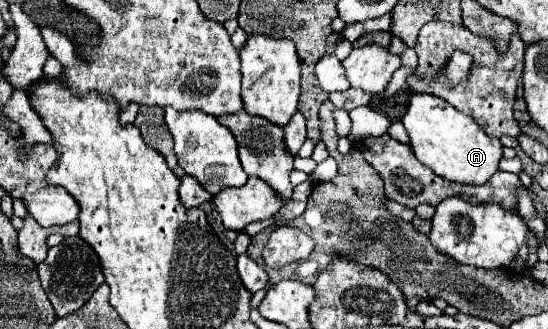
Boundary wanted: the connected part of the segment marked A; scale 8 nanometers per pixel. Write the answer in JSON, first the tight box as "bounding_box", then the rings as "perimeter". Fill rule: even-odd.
{"bounding_box":[401,93,503,185],"perimeter":[[[411,93],[401,121],[409,133],[415,157],[435,175],[455,183],[483,185],[493,173],[497,173],[503,149],[499,139],[487,137],[473,117],[457,111],[445,99],[429,93]]]}

